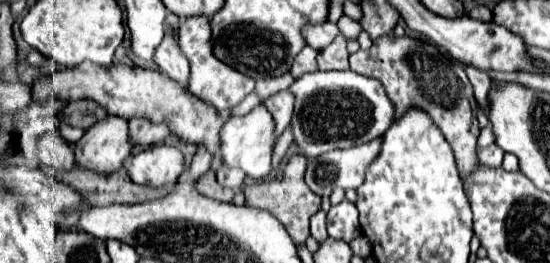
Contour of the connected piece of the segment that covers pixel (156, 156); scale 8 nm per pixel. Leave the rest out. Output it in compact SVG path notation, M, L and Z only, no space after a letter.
M158 144L150 146L148 150L138 152L126 162L128 176L136 184L144 186L164 186L178 180L184 168L184 158L178 148Z

